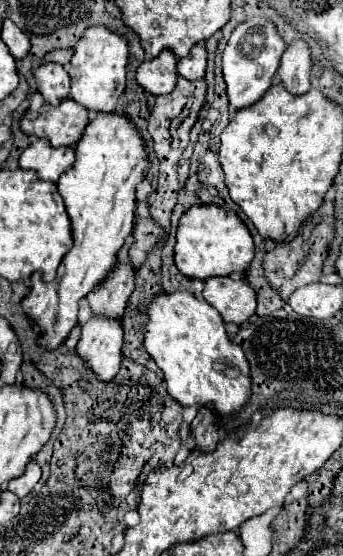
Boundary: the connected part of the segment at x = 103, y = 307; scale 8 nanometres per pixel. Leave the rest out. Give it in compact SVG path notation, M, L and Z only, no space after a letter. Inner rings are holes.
M120 260L112 268L106 280L86 298L94 314L106 314L112 318L122 318L126 302L134 290L134 266L122 264Z

